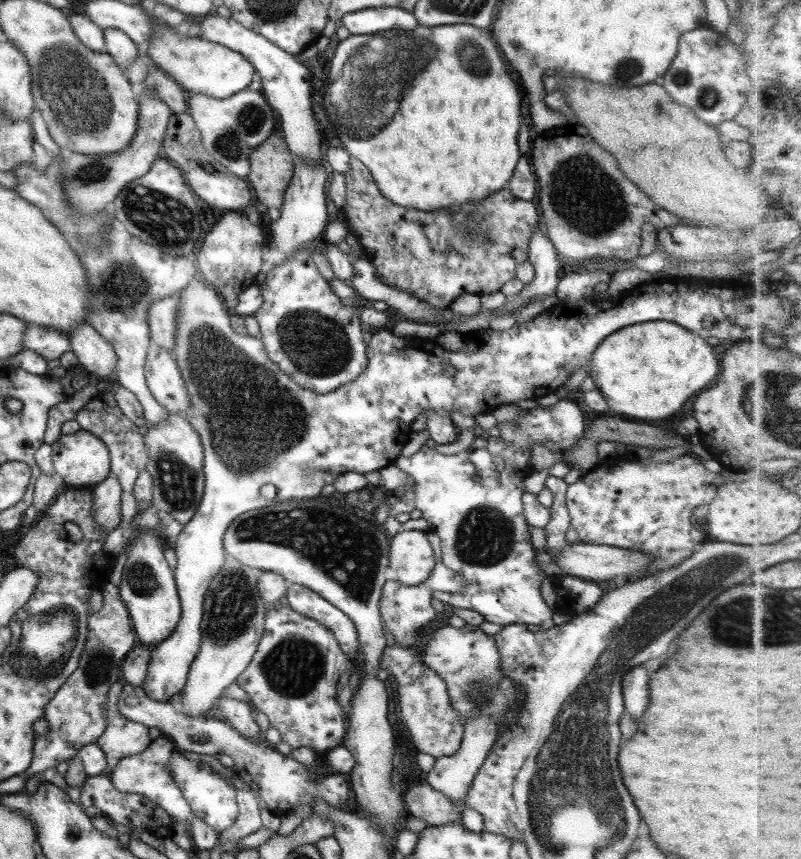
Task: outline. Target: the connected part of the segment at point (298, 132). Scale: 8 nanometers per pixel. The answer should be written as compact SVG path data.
M212 14L205 15L205 19L196 22L201 25L200 39L208 40L213 44L220 44L233 52L238 52L245 60L249 61L253 71L259 76L260 91L266 100L266 103L272 110L279 115L281 123L281 134L287 143L287 148L292 156L292 160L303 160L303 162L315 162L321 164L319 159L319 132L315 122L311 120L311 100L309 100L309 92L311 92L311 74L309 70L295 59L294 55L277 48L272 42L263 38L260 34L254 33L252 30L243 28L233 19L225 19L224 17Z

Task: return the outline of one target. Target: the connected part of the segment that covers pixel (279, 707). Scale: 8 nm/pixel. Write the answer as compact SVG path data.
M289 608L264 614L263 636L248 666L235 685L247 695L254 712L267 716L269 726L278 730L281 741L292 749L310 748L325 754L342 745L346 721L339 713L337 684L341 674L359 672L347 659L328 628Z

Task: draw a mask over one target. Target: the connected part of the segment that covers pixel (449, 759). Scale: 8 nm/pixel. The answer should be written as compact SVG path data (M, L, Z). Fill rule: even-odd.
M481 713L478 719L467 719L463 724L462 740L459 744L459 749L453 756L437 757L431 769L426 773L425 780L431 788L437 792L442 792L448 796L453 802L462 802L464 794L471 784L471 779L477 772L479 765L485 760L489 748L493 746L493 742L498 736L498 728L487 715Z

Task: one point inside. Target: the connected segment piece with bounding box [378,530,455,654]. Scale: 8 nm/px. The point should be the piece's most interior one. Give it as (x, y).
(404, 610)

